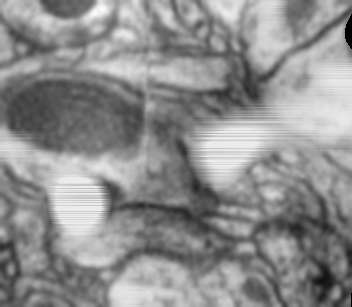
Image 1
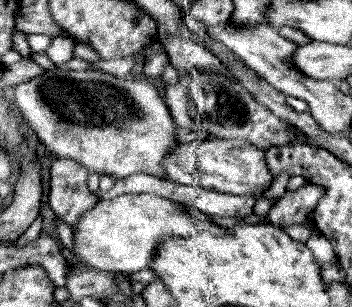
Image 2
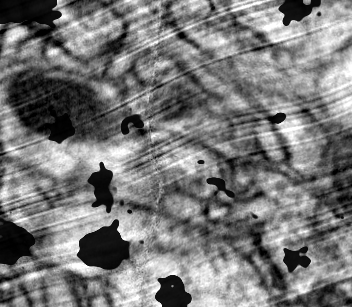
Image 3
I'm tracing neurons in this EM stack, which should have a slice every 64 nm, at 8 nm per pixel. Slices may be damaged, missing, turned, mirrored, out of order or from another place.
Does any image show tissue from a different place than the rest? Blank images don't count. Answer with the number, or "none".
none

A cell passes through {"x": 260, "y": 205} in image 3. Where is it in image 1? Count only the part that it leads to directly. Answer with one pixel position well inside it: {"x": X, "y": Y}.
{"x": 271, "y": 192}

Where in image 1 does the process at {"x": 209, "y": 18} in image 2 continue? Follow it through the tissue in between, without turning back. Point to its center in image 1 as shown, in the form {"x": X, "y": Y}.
{"x": 190, "y": 11}

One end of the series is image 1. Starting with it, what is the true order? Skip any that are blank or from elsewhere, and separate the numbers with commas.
1, 3, 2

